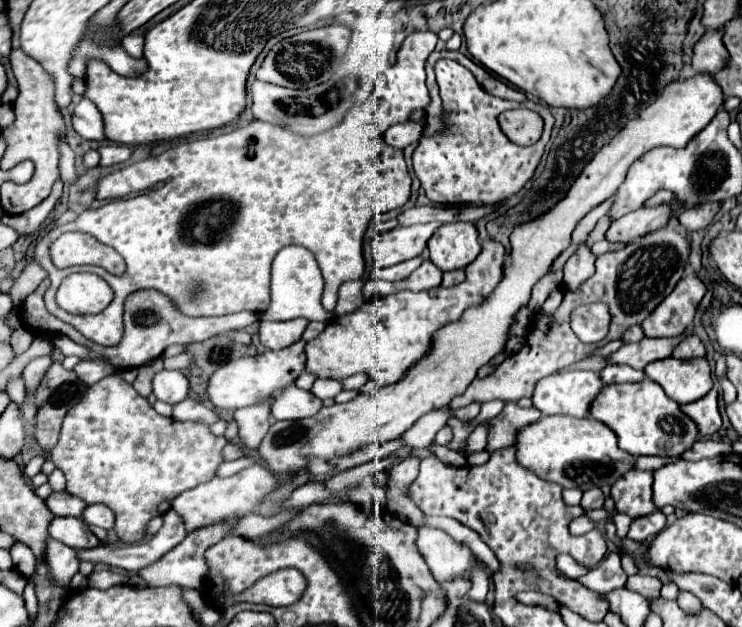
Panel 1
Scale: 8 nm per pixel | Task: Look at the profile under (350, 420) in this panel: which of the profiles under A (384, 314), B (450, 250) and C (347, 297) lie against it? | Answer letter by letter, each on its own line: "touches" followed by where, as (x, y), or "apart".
A: touches (440, 328)
B: apart
C: apart

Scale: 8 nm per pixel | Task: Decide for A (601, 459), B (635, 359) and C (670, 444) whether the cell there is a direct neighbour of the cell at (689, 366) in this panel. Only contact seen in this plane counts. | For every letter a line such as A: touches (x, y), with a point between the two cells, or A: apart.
A: apart
B: touches (657, 360)
C: touches (662, 389)

